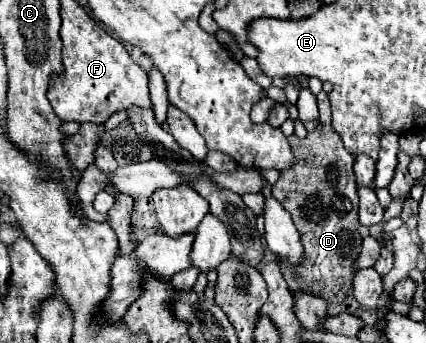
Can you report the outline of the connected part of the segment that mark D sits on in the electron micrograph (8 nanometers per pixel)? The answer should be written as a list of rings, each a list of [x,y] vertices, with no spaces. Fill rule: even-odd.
[[[325,91],[317,95],[317,103],[321,111],[319,127],[301,139],[301,147],[293,151],[293,167],[281,171],[279,181],[271,187],[273,197],[291,213],[305,247],[305,263],[301,269],[295,273],[295,269],[281,265],[281,271],[293,295],[303,291],[323,297],[327,303],[343,303],[351,291],[357,271],[355,261],[363,243],[359,235],[359,197],[353,177],[353,155],[347,153],[341,137],[331,127],[329,97]]]

